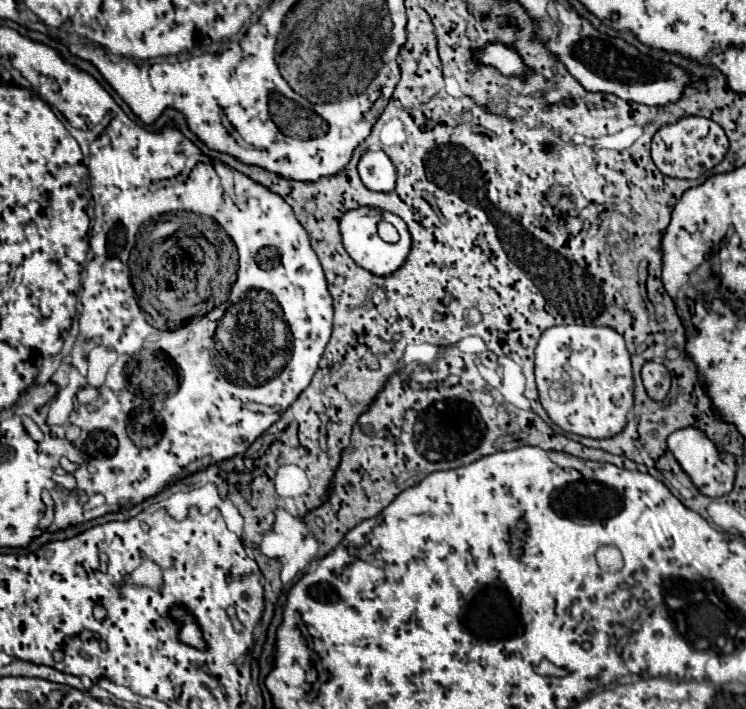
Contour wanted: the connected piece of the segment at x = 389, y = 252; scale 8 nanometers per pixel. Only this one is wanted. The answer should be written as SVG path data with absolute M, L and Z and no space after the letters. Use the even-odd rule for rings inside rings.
M363 206L363 208L357 208L357 210L345 212L341 216L341 236L343 236L345 250L353 258L353 262L359 264L361 268L369 270L375 276L391 276L393 272L397 272L397 268L401 268L401 264L405 264L405 260L407 260L407 256L411 252L411 234L409 234L407 224L399 216L395 216L391 212L383 212L379 208ZM381 220L387 220L387 222L391 222L397 228L397 232L401 236L397 244L387 244L387 242L383 242L379 238L377 224Z

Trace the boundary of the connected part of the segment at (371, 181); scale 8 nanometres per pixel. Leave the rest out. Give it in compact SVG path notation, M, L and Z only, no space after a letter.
M369 150L359 160L359 176L363 184L373 192L393 192L397 182L397 172L393 162L383 150Z

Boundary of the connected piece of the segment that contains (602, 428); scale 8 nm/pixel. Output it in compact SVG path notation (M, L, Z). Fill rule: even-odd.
M553 326L545 330L535 348L535 378L543 408L563 432L587 438L609 438L625 428L627 412L633 406L633 374L625 342L613 328Z

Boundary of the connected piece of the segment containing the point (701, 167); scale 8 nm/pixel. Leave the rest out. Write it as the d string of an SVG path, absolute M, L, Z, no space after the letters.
M689 116L681 118L677 124L663 126L651 142L651 158L655 166L671 178L699 178L705 172L709 172L713 166L717 166L725 152L729 150L729 140L719 124L715 124L709 118Z

